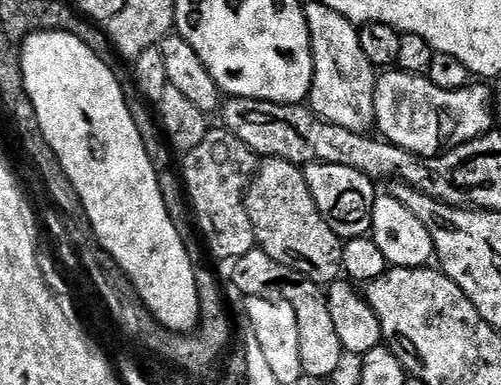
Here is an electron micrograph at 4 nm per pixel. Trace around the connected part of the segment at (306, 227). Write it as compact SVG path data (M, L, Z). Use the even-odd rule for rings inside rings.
M263 158L246 189L246 208L252 221L255 244L268 253L272 261L280 261L280 265L304 273L304 277L319 285L329 285L343 274L344 241L334 232L332 225L324 221L320 209L316 209L305 170L299 164Z

